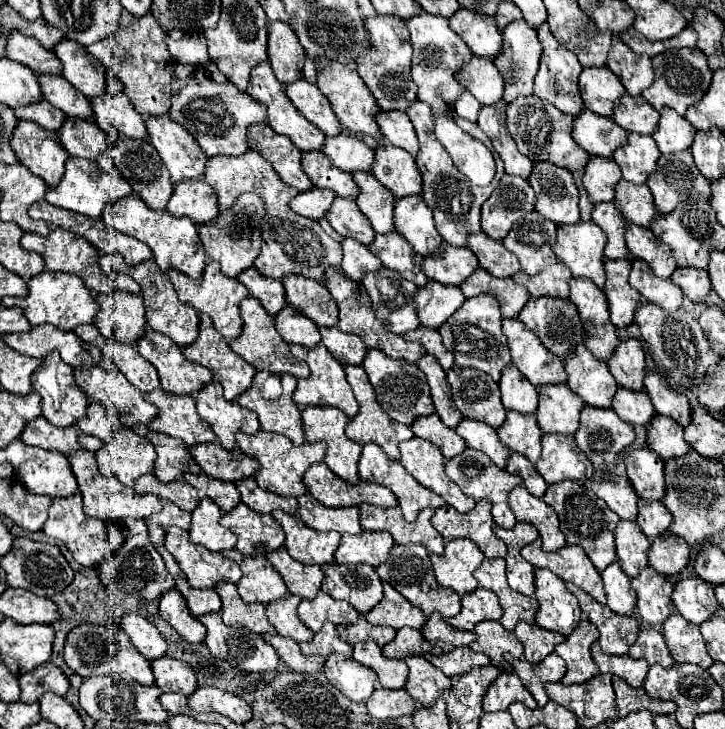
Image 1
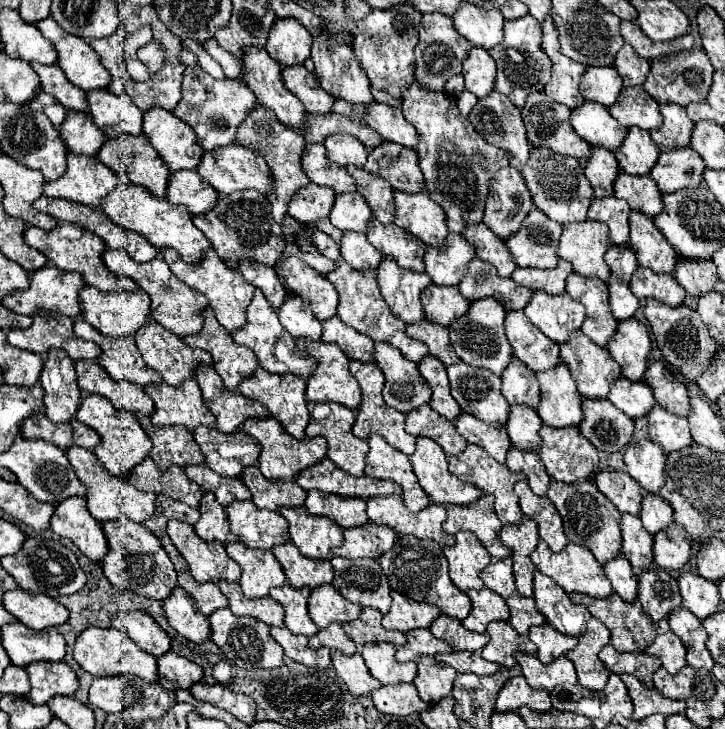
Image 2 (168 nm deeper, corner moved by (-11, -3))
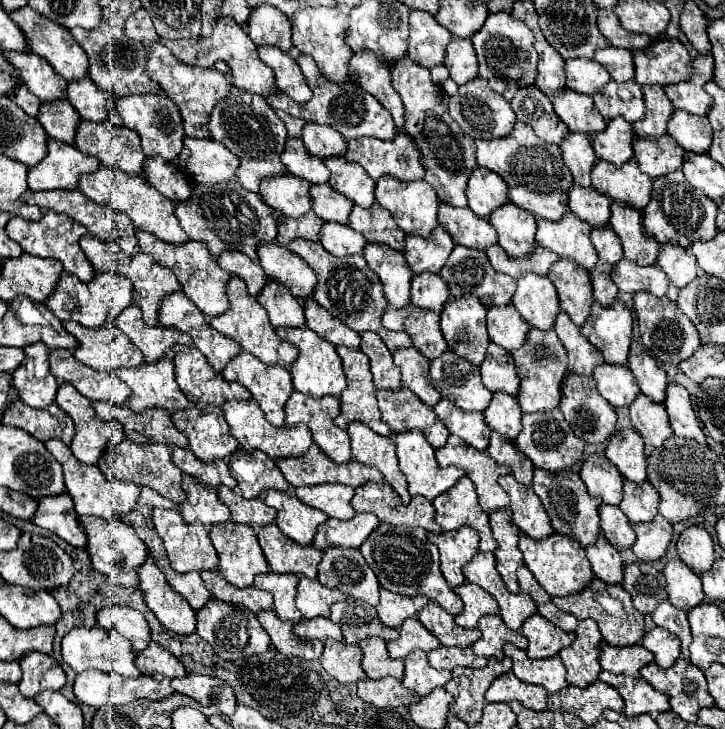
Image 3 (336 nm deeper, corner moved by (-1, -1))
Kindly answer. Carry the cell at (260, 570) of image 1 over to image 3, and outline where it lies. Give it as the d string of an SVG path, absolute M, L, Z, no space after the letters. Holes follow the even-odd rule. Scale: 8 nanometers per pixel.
M226 522L226 526L212 526L210 538L214 542L214 548L220 558L220 574L238 588L252 586L256 574L268 572L268 562L260 550L260 544L256 540L256 532L250 526L234 526L232 522Z

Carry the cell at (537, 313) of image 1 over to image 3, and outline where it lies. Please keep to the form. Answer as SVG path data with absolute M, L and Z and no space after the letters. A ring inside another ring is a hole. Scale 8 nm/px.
M522 274L512 304L520 316L538 330L550 330L560 314L560 300L550 278Z

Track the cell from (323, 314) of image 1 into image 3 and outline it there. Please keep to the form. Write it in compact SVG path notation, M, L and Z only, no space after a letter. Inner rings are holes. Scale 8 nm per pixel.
M276 242L258 246L258 256L260 256L260 266L264 268L270 280L288 286L290 292L300 300L314 296L316 274L310 270L310 266L306 266L302 258L290 254L290 250L286 250Z

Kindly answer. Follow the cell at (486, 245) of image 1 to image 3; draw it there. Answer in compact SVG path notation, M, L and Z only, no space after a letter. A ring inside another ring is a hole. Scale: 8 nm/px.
M440 204L438 220L442 228L452 236L452 240L460 246L486 252L490 246L498 244L494 226L488 220L478 218L470 208L452 208Z

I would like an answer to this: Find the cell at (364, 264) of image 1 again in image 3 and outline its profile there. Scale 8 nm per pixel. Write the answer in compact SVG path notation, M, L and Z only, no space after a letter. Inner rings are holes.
M326 222L322 226L320 242L332 256L338 256L338 258L362 254L364 246L368 244L366 238L362 238L362 234L358 234L356 230L350 230L350 226L334 224L334 222Z

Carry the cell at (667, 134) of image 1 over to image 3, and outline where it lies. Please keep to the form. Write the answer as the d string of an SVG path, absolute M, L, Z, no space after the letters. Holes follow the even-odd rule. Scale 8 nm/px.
M644 86L644 104L646 104L646 116L638 122L634 122L634 132L638 138L662 138L668 126L668 120L674 114L674 106L670 98L664 94L662 86Z

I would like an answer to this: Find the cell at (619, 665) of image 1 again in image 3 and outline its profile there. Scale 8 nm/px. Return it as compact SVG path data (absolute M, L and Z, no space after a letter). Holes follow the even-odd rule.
M600 642L600 666L612 674L624 674L632 678L640 678L640 668L650 664L654 654L640 644L614 648L606 642Z

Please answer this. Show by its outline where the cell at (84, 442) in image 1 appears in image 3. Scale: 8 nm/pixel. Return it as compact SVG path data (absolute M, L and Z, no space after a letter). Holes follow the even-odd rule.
M16 400L6 408L2 416L2 424L22 428L42 442L58 438L68 446L72 444L74 434L76 434L74 422L56 404L52 404L46 410L34 410L26 406L24 402Z

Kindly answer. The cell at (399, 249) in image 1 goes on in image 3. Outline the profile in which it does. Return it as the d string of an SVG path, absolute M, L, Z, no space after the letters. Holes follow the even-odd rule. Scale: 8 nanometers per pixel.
M374 204L370 210L354 206L348 224L356 232L360 232L368 242L380 242L404 254L406 234L396 226L396 222L390 218L390 212L386 212L382 206Z

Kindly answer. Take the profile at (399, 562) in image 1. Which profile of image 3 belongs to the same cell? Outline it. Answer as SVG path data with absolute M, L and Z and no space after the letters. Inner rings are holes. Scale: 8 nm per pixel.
M380 524L378 530L374 530L374 534L370 534L368 542L364 542L360 546L360 552L362 552L364 560L368 562L368 566L374 570L382 588L402 594L402 596L424 596L424 598L440 604L452 616L462 612L464 604L442 578L438 548L432 542L428 542L426 530Z

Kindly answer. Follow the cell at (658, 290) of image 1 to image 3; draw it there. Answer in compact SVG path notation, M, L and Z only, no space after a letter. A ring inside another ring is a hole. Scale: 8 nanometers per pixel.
M620 260L612 270L612 282L618 286L620 292L648 292L658 298L666 296L668 292L668 278L656 264L652 266L638 266L630 260Z

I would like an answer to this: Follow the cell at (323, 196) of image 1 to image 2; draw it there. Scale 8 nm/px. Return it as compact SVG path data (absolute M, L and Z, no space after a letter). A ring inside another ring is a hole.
M310 182L288 202L288 214L302 224L314 224L330 214L334 206L334 196L336 194L332 188L316 186L314 182Z

